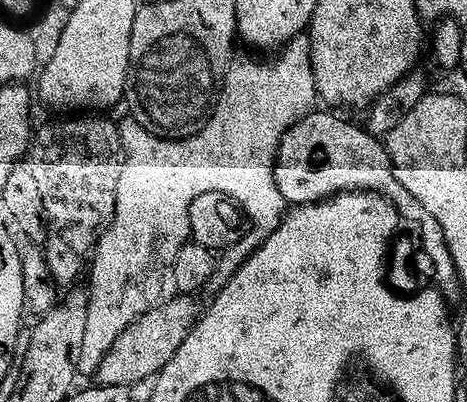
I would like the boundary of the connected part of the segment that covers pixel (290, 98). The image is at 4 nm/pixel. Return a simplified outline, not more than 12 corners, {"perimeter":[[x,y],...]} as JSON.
{"perimeter":[[293,42],[234,71],[186,144],[124,143],[91,254],[80,377],[150,309],[157,248],[223,192],[286,215],[277,151],[318,107]]}

